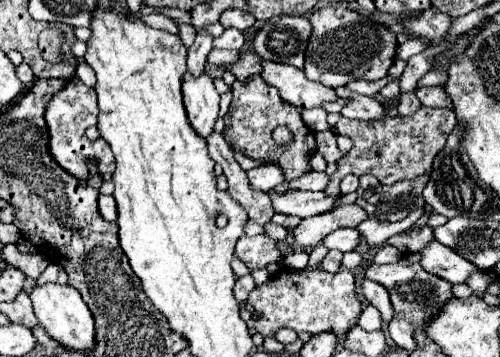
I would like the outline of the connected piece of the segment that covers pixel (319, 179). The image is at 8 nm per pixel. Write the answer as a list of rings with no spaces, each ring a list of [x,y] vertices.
[[[306,172],[304,176],[298,176],[296,180],[284,180],[272,192],[284,194],[288,190],[324,190],[328,186],[328,176],[324,172]]]

